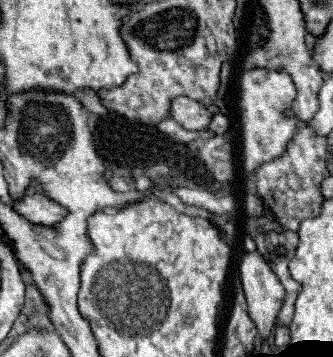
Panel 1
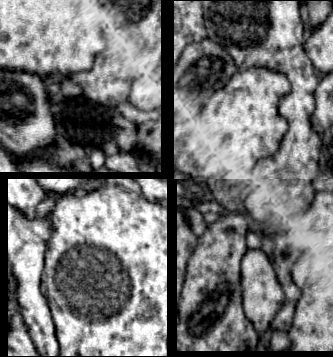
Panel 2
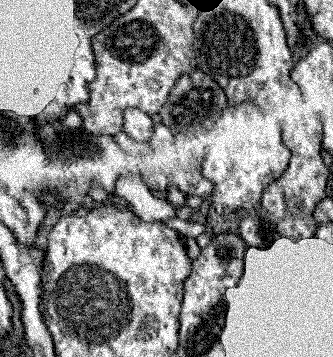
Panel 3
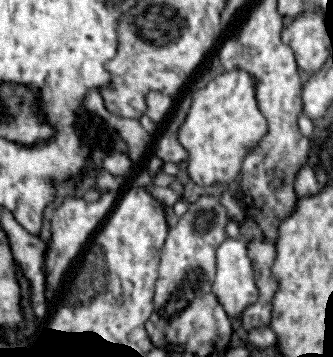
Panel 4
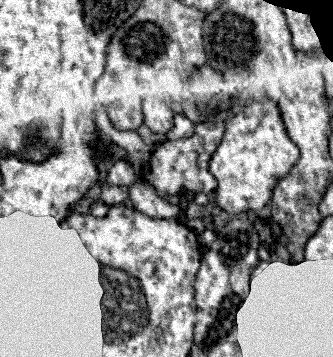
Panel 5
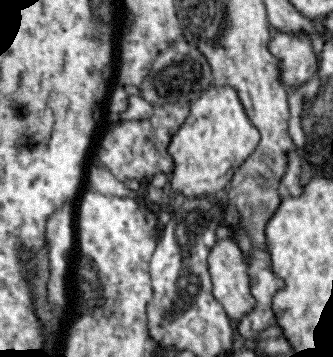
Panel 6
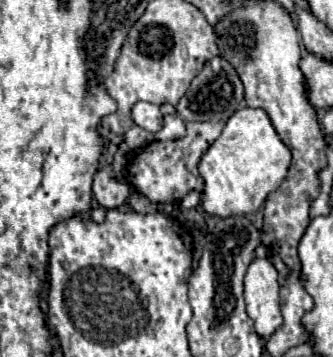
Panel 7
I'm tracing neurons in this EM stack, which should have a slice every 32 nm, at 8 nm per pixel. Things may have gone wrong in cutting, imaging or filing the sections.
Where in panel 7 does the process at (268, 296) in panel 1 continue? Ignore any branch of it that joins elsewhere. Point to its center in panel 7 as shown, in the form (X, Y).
(263, 288)

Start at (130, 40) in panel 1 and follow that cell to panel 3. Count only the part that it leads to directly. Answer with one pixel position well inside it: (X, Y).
(138, 59)

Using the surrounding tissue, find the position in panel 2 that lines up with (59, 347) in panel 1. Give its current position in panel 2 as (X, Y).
(18, 327)

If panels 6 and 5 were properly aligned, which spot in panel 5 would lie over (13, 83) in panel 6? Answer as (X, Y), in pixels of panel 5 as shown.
(10, 98)

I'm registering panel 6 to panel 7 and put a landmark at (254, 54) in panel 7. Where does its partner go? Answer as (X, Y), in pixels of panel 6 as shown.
(222, 35)

